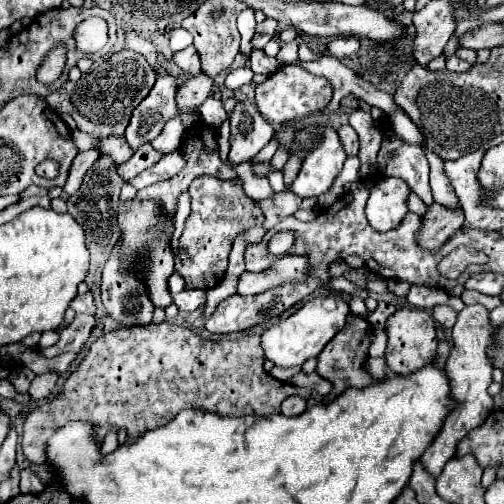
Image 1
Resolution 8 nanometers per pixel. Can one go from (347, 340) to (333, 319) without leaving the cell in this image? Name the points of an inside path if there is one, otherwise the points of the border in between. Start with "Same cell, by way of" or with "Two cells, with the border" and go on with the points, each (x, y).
Two cells, with the border (316, 358), (323, 351), (323, 348), (326, 348), (326, 345), (342, 331), (345, 327), (347, 316), (350, 316), (351, 313)

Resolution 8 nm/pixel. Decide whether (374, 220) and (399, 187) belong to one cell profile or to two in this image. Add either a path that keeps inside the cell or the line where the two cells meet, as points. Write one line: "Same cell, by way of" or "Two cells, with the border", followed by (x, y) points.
Same cell, by way of (383, 203)

